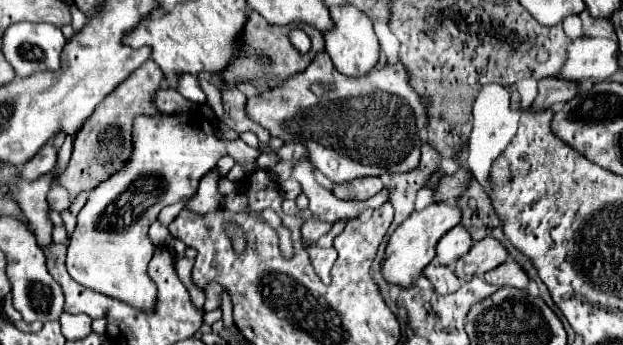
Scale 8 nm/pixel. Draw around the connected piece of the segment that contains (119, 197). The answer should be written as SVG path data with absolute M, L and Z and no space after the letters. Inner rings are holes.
M199 111L137 117L133 123L133 155L129 163L91 191L85 207L77 215L77 227L67 247L69 275L93 291L119 299L143 313L153 313L157 289L147 273L147 265L155 253L155 245L149 241L147 229L163 207L177 203L181 197L195 195L199 179L223 155L231 155L243 163L245 173L257 169L259 149L245 145L241 139L219 139L209 119Z

